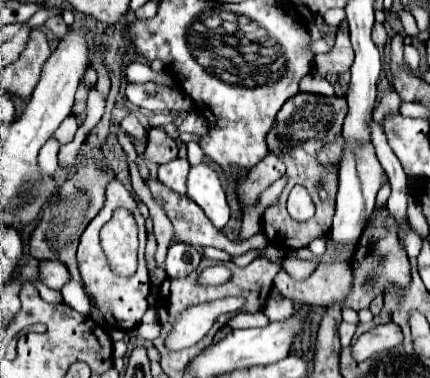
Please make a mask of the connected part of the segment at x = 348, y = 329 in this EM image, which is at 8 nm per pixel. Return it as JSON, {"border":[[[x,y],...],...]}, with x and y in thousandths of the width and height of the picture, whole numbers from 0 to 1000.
{"border":[[[793,852],[786,868],[788,897],[795,918],[814,915],[830,862],[807,852]]]}

